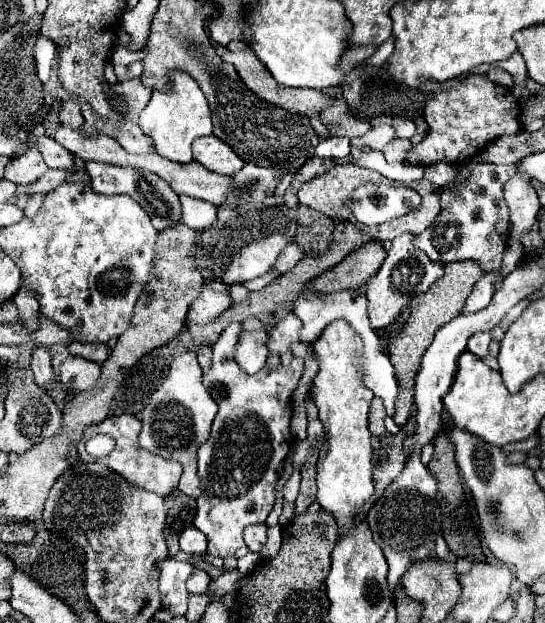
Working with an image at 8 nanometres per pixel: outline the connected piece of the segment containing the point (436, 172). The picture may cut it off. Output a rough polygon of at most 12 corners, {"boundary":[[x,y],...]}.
{"boundary":[[448,163],[426,167],[424,177],[444,187],[456,177],[456,167]]}

